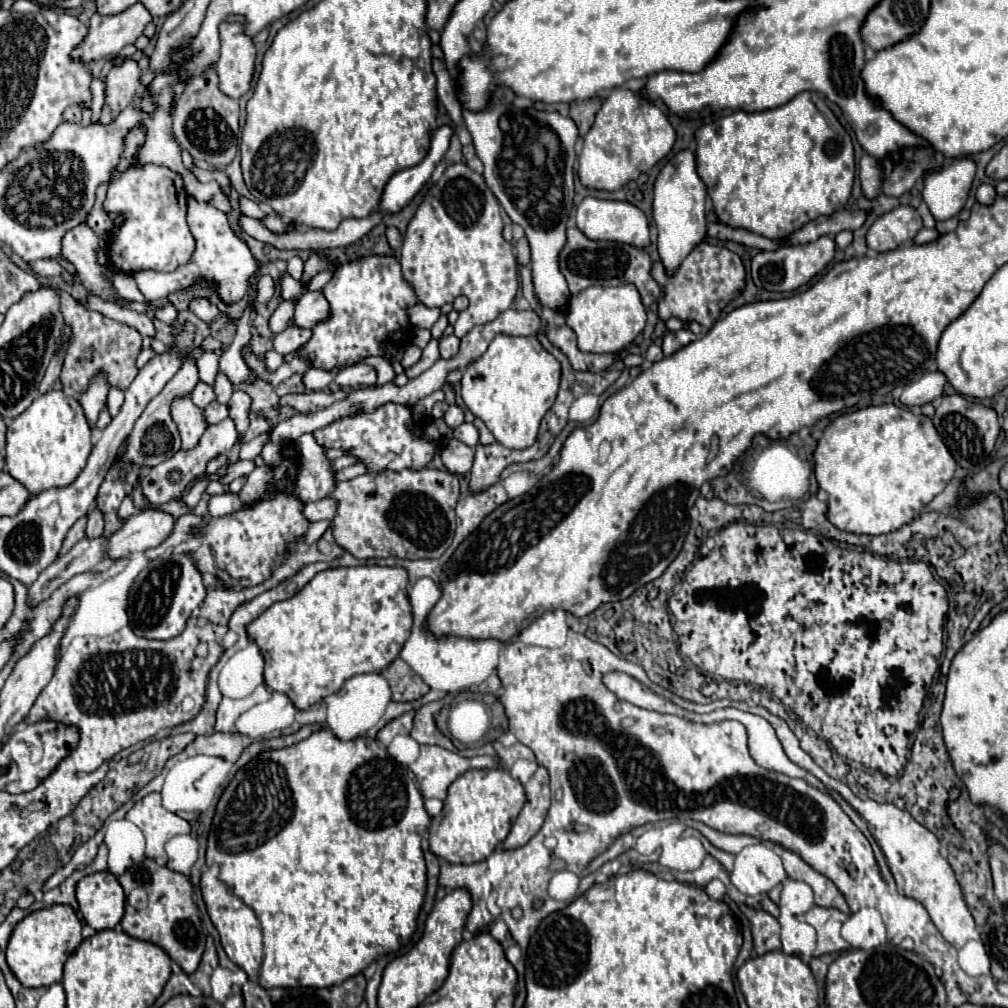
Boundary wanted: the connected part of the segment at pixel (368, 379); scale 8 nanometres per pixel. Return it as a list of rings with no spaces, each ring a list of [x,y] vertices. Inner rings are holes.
[[[354,364],[344,368],[336,376],[336,384],[350,386],[350,388],[362,388],[362,386],[374,386],[376,384],[376,370],[366,364]]]

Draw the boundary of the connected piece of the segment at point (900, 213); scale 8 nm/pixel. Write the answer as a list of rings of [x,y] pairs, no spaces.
[[[900,206],[896,210],[890,210],[876,218],[876,222],[870,226],[866,242],[868,248],[876,252],[888,252],[894,250],[918,234],[922,228],[922,218],[912,206]]]

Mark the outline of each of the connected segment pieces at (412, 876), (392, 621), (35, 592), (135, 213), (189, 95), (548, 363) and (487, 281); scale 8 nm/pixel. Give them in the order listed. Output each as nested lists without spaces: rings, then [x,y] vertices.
[[[322,728],[294,746],[262,752],[258,758],[236,772],[216,806],[216,816],[206,850],[208,870],[204,870],[200,884],[206,910],[220,934],[220,942],[228,958],[262,988],[326,988],[342,984],[346,978],[360,974],[378,956],[398,952],[406,942],[410,942],[412,934],[416,932],[416,920],[426,896],[426,864],[422,854],[422,840],[428,832],[428,826],[430,816],[424,808],[418,786],[408,774],[408,768],[402,768],[402,764],[394,762],[394,758],[388,756],[386,748],[380,748],[378,740],[356,738],[350,742],[342,742],[330,730]]]
[[[354,566],[330,568],[316,574],[294,598],[272,604],[260,618],[248,626],[264,656],[264,682],[270,690],[286,694],[300,710],[312,708],[326,696],[338,692],[354,674],[382,672],[400,654],[412,630],[412,610],[408,602],[408,574],[390,566]]]
[[[146,510],[140,514],[134,514],[130,518],[126,518],[120,526],[120,530],[116,530],[112,536],[98,536],[98,538],[82,538],[78,540],[64,556],[60,556],[56,562],[52,562],[34,584],[28,586],[28,594],[30,594],[30,606],[38,606],[40,602],[44,602],[58,586],[62,586],[64,582],[68,582],[72,576],[80,574],[80,572],[88,572],[92,568],[96,568],[98,564],[102,564],[104,560],[118,560],[124,556],[130,556],[134,552],[144,552],[148,548],[158,546],[160,542],[164,542],[174,526],[174,518],[170,514],[164,514],[160,510]]]
[[[144,166],[112,180],[104,198],[104,212],[118,214],[120,226],[108,236],[108,266],[112,272],[136,274],[140,270],[174,272],[194,252],[194,238],[186,224],[186,188],[182,176],[164,166]]]
[[[208,68],[206,74],[196,76],[188,82],[186,90],[176,102],[174,112],[174,136],[192,158],[204,160],[212,166],[228,166],[238,152],[238,134],[240,134],[240,106],[234,98],[228,98],[218,88],[218,76],[214,68]]]
[[[498,334],[490,342],[488,350],[464,370],[464,376],[460,382],[462,384],[460,394],[462,394],[466,408],[488,426],[488,430],[494,434],[494,438],[500,444],[520,450],[536,442],[540,420],[544,418],[544,414],[556,400],[558,382],[560,382],[560,362],[540,346],[536,336],[514,338],[514,336]]]
[[[452,164],[444,170],[442,178],[428,190],[424,202],[418,206],[412,222],[408,224],[400,248],[400,266],[406,282],[410,282],[418,294],[418,302],[428,308],[440,308],[446,302],[454,302],[458,296],[466,296],[470,300],[468,310],[460,314],[454,326],[459,339],[468,334],[472,326],[490,322],[512,306],[518,292],[518,264],[512,244],[502,238],[500,204],[480,174],[470,170],[466,164]]]

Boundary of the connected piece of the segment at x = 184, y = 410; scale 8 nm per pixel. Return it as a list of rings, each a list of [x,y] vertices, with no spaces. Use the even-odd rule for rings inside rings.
[[[190,394],[176,396],[170,406],[170,416],[174,418],[180,438],[182,438],[182,448],[190,450],[198,444],[200,436],[208,428],[208,424],[202,418],[202,410],[192,402]]]

